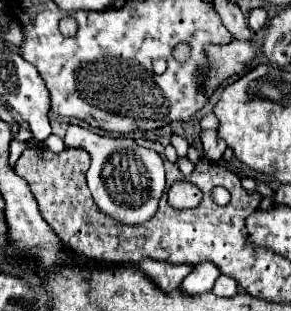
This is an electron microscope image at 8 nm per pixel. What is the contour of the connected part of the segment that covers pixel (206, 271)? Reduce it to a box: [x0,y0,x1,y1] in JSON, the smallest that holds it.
[181,263,221,295]

